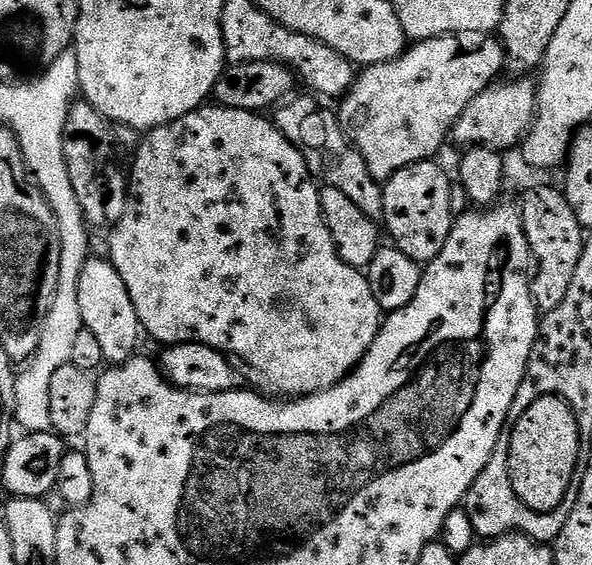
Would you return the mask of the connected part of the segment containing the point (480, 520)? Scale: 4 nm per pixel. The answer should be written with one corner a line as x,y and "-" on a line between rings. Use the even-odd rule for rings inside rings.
498,442
489,463
467,492
465,508
469,515
469,523
473,523
475,528
476,538
494,539
503,537
506,533
523,533
540,543
554,542
555,537
561,535
565,519
569,519
573,505
569,505
567,507
569,511
565,511
565,515
561,515
559,519
541,517
541,511
537,511
537,507
529,507
529,503
519,495
517,487
514,487
513,471
507,473
503,463
505,463
505,443

